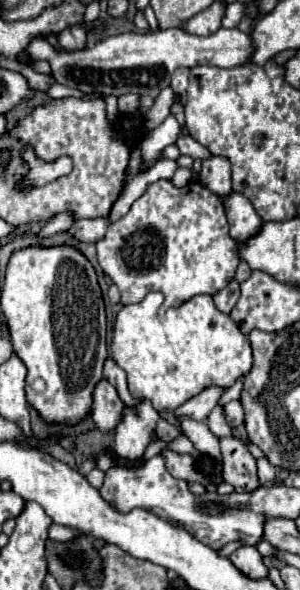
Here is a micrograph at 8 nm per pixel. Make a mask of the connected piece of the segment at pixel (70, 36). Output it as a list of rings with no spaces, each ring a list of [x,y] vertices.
[[[71,25],[71,27],[65,27],[61,33],[57,33],[57,41],[63,49],[83,49],[85,47],[85,35],[87,35],[87,29],[85,27],[77,27],[77,25]]]

